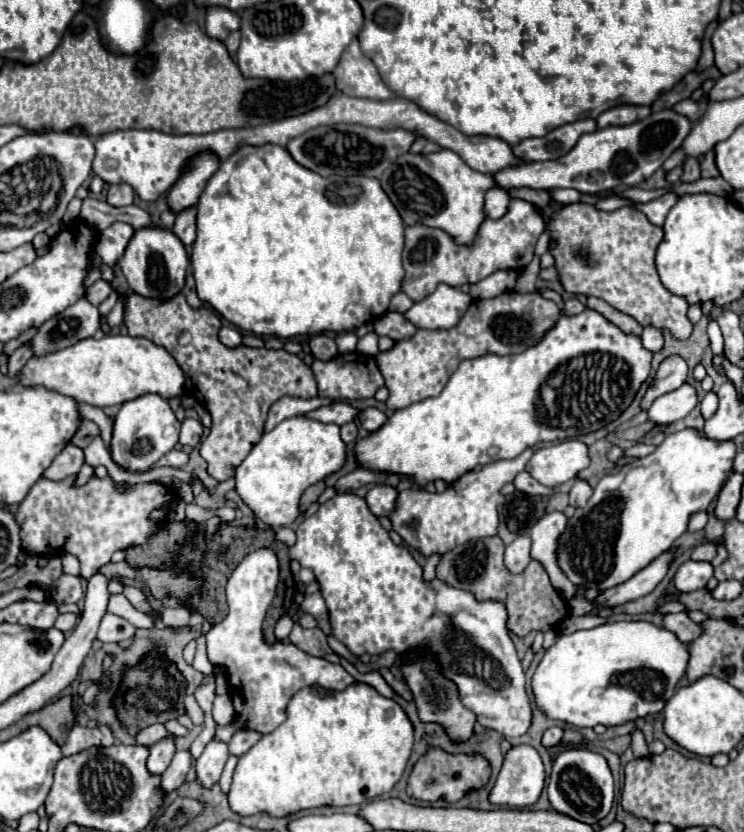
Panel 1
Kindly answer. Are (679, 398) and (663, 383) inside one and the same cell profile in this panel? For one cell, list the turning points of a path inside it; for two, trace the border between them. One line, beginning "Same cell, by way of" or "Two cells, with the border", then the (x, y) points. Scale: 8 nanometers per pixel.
Two cells, with the border (645, 414), (658, 397), (678, 389), (678, 387), (681, 387), (688, 381)

